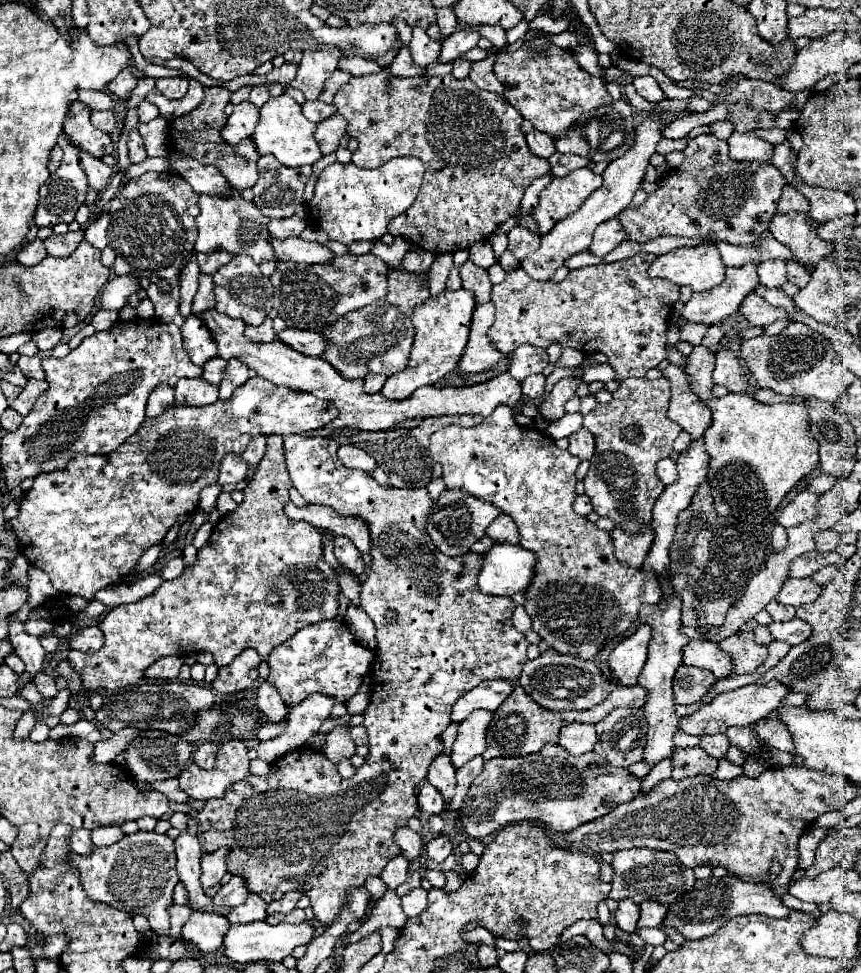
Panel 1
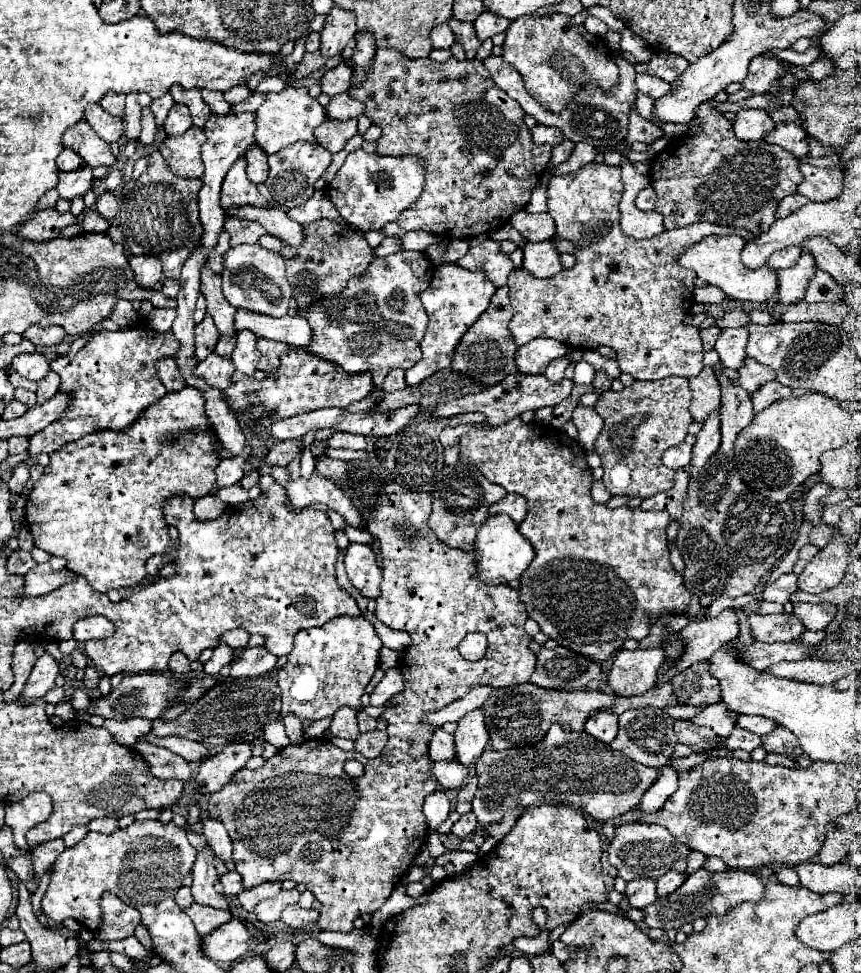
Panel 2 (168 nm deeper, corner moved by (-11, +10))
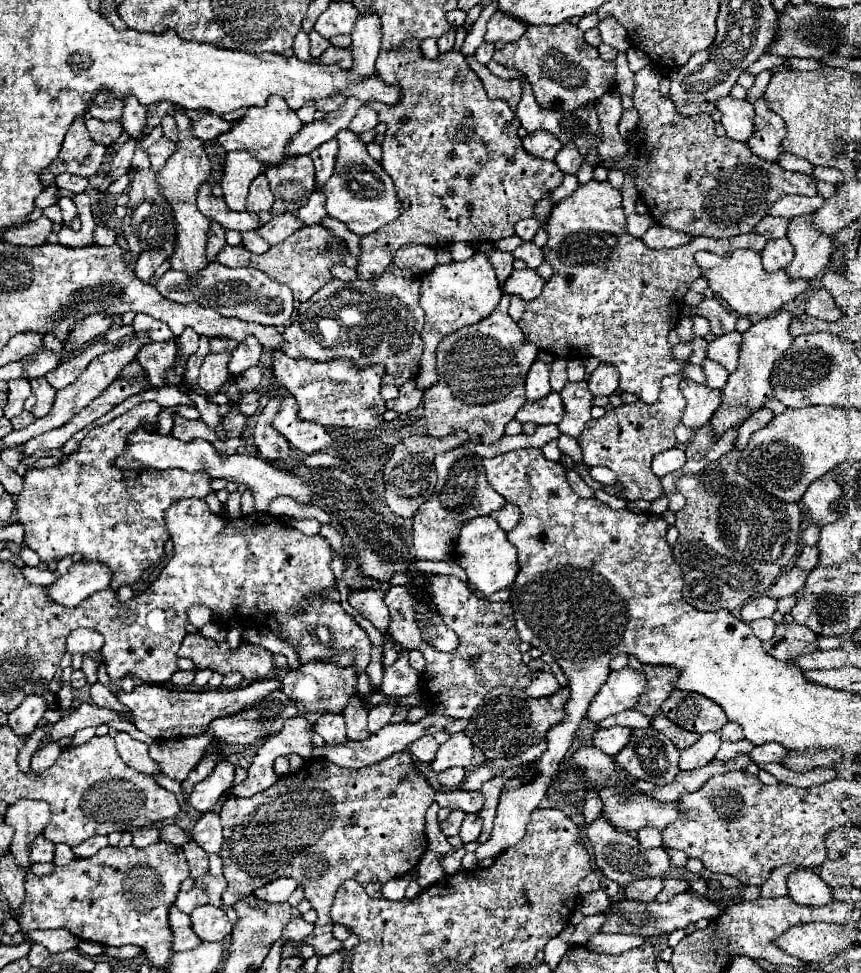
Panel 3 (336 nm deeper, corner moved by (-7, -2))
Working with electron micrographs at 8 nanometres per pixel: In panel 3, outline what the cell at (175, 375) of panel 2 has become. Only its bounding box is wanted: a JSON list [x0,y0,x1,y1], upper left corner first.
[137,338,177,386]

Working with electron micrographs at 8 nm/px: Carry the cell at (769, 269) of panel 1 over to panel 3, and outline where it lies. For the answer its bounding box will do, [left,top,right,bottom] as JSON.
[761,238,793,272]

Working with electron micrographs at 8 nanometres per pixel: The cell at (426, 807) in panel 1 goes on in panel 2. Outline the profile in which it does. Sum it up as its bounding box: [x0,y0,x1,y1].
[433,760,469,790]

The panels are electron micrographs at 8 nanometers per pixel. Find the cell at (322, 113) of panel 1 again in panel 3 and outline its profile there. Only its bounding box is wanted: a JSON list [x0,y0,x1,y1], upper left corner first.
[349,106,379,134]

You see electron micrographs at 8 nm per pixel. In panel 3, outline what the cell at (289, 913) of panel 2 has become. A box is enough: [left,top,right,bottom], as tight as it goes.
[283,916,313,942]

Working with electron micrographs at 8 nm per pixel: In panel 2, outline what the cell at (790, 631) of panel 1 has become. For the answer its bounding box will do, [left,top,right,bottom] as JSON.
[793,602,835,630]

